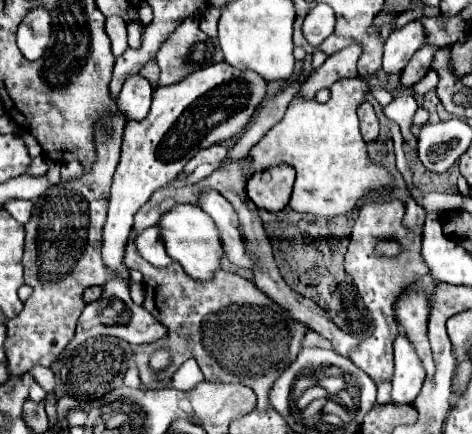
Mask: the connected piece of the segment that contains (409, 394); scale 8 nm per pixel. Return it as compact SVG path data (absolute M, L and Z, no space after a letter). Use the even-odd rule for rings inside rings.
M398 334L394 340L394 378L392 378L392 402L394 404L410 404L424 384L424 366L406 338L406 334Z

